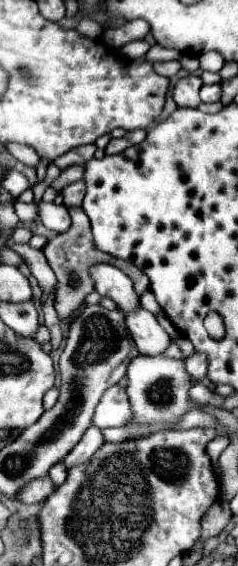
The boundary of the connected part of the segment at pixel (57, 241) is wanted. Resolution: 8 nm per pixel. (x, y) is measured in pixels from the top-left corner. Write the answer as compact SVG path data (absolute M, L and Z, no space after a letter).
M70 209L70 217L72 217L72 225L66 233L58 233L56 237L52 237L46 247L44 247L44 255L50 263L50 267L54 269L56 277L58 277L58 285L56 285L56 299L54 299L54 307L58 311L58 317L64 319L68 317L72 311L76 311L78 307L84 305L84 297L90 293L86 291L86 267L90 267L92 263L96 263L98 259L100 261L106 261L114 267L120 267L120 271L124 271L132 281L134 281L134 287L136 287L136 293L142 295L150 281L148 277L138 269L134 267L132 263L124 261L124 259L118 259L118 257L112 257L108 253L102 253L96 245L94 245L94 239L92 239L92 229L90 229L90 219L88 215L84 215L82 209Z

